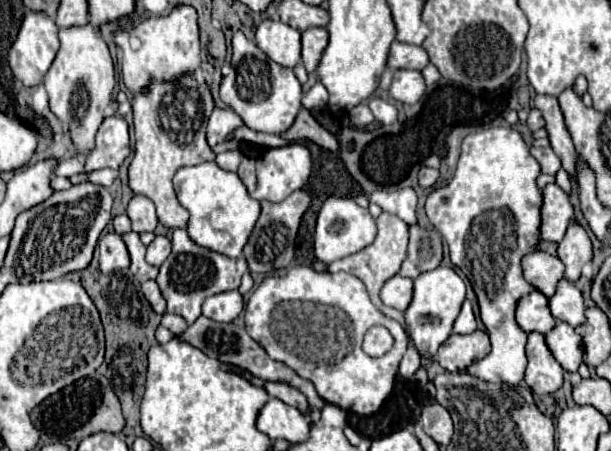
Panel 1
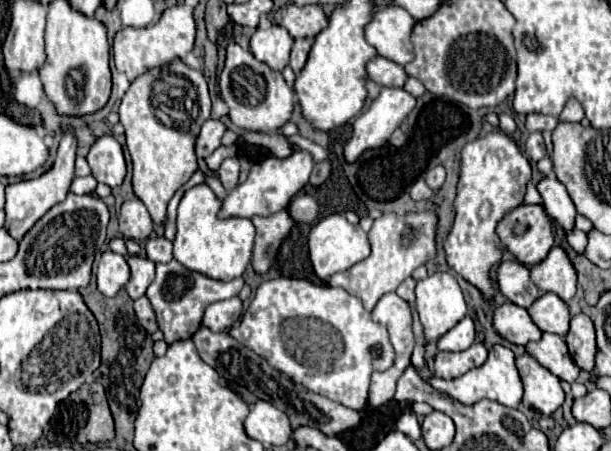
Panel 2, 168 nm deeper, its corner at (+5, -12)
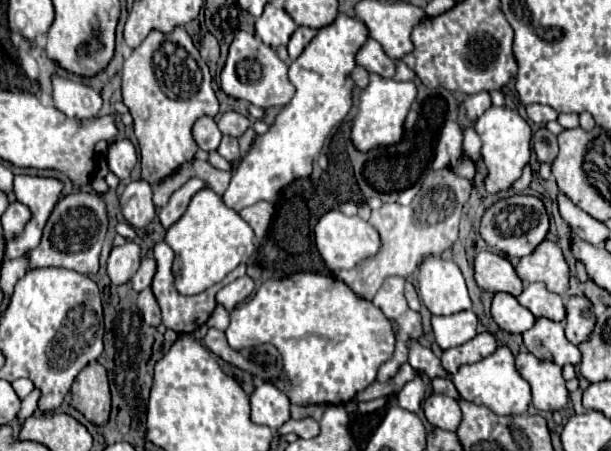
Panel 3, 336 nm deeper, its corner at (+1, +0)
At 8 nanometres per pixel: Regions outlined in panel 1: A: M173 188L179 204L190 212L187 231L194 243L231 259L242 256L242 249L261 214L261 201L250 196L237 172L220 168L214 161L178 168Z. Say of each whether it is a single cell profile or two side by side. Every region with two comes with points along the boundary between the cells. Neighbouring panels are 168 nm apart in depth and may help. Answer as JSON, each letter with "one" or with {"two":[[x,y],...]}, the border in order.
{"A":"one"}

